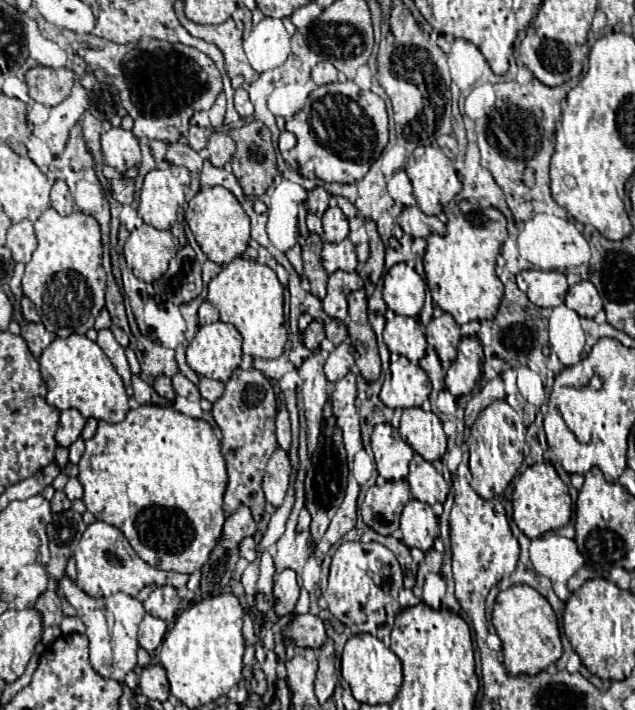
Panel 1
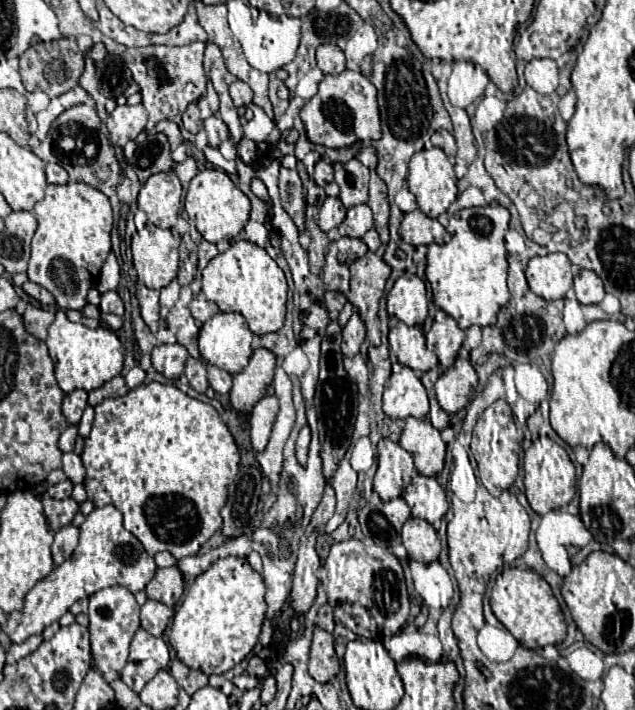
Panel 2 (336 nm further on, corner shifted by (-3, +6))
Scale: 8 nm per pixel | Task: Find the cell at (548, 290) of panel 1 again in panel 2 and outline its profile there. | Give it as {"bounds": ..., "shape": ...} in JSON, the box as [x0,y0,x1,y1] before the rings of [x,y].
{"bounds":[525,254,573,300],"shape":[[[545,254],[531,258],[525,276],[529,288],[545,300],[561,300],[573,286],[571,262],[565,254]]]}

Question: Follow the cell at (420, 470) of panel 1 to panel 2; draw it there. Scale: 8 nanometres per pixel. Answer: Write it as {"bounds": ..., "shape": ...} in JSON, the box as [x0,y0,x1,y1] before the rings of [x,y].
{"bounds":[403,474,449,524],"shape":[[[423,474],[413,476],[411,484],[403,494],[403,500],[409,504],[411,514],[415,518],[427,520],[429,524],[441,520],[449,510],[449,504],[445,500],[445,490],[437,484],[435,478]]]}

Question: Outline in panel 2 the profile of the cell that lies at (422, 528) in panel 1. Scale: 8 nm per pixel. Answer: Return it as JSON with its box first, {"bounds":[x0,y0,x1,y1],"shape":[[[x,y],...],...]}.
{"bounds":[401,518,441,564],"shape":[[[409,518],[409,522],[405,522],[401,530],[401,542],[409,552],[409,560],[429,564],[439,558],[441,544],[437,532],[429,522],[421,518]]]}

